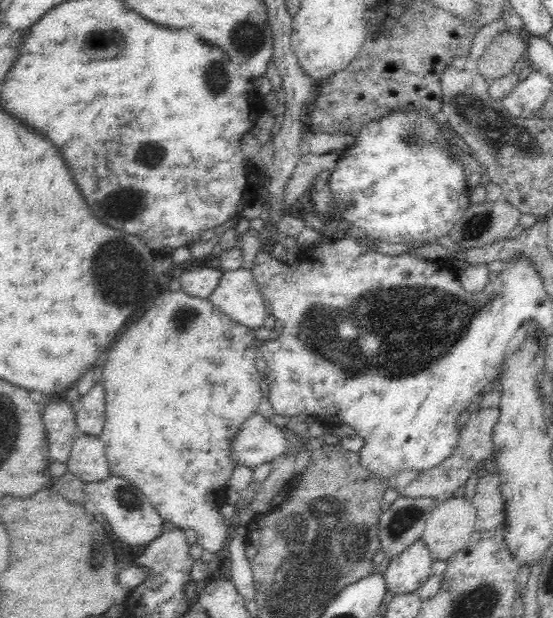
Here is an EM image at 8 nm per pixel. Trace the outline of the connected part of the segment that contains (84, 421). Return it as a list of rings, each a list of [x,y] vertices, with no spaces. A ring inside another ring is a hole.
[[[101,382],[82,395],[77,402],[75,421],[78,430],[90,436],[100,436],[105,417],[105,390]]]

